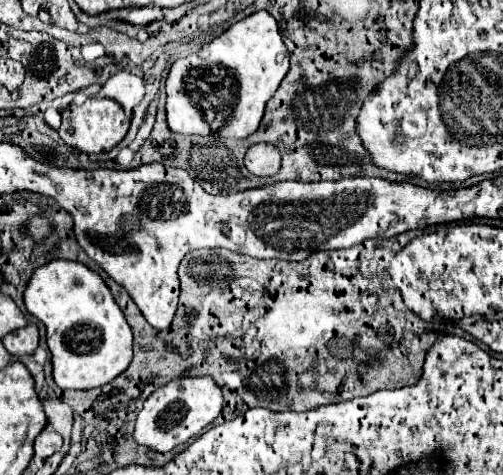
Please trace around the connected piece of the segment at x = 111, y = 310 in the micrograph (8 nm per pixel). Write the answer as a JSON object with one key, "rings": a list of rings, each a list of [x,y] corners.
{"rings":[[[51,260],[37,268],[25,288],[25,306],[47,328],[47,346],[53,360],[55,384],[63,390],[91,390],[115,380],[133,360],[133,332],[113,300],[103,278],[87,266],[71,260]]]}

